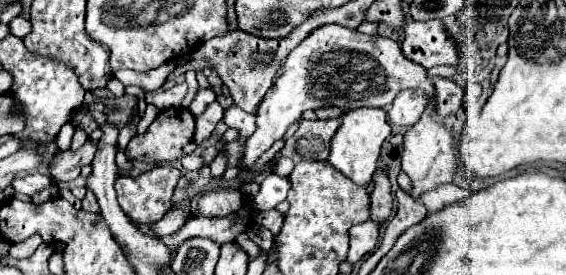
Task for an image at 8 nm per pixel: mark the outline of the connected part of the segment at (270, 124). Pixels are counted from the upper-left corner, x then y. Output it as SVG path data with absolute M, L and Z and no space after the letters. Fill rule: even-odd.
M324 25L312 31L286 59L276 73L274 85L264 95L258 107L256 133L246 141L244 165L246 169L280 139L286 129L300 119L306 109L320 107L380 107L386 109L394 97L404 89L424 89L426 95L434 95L434 85L426 77L426 69L412 63L402 55L396 41L386 37L368 37L342 25Z

